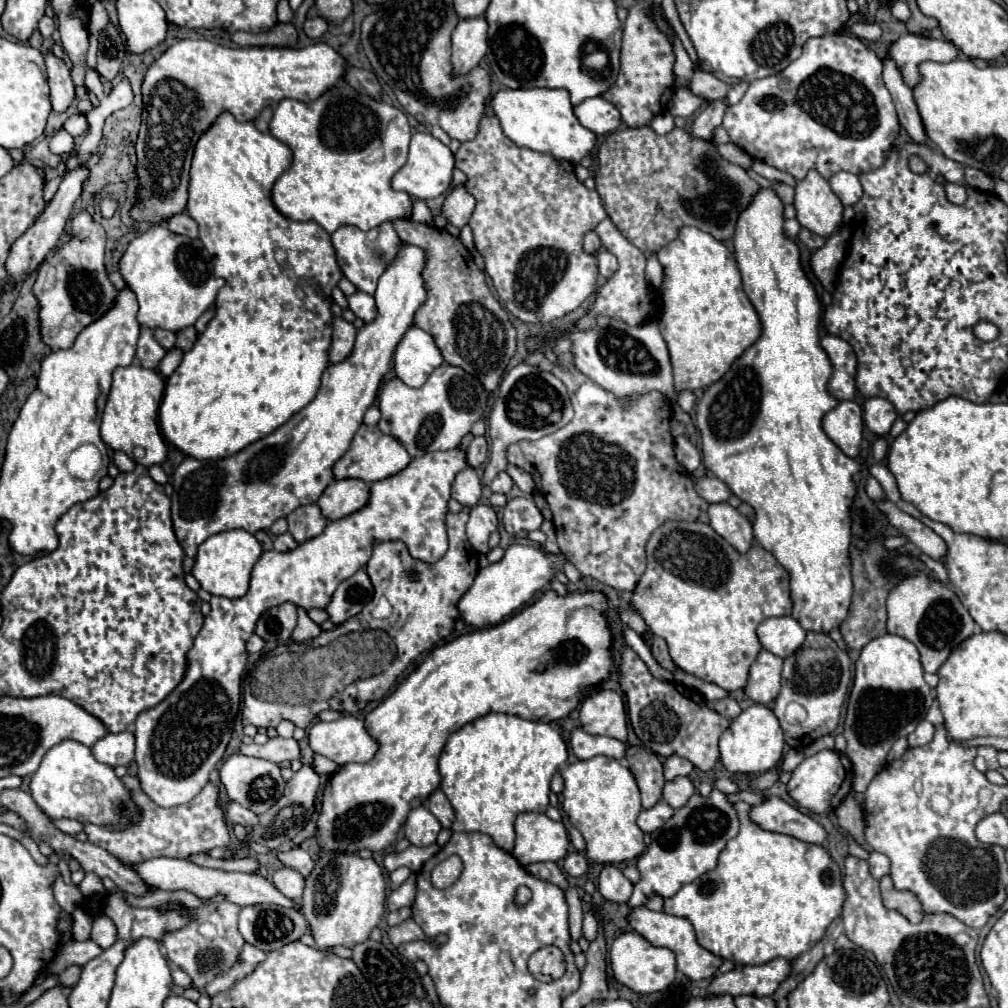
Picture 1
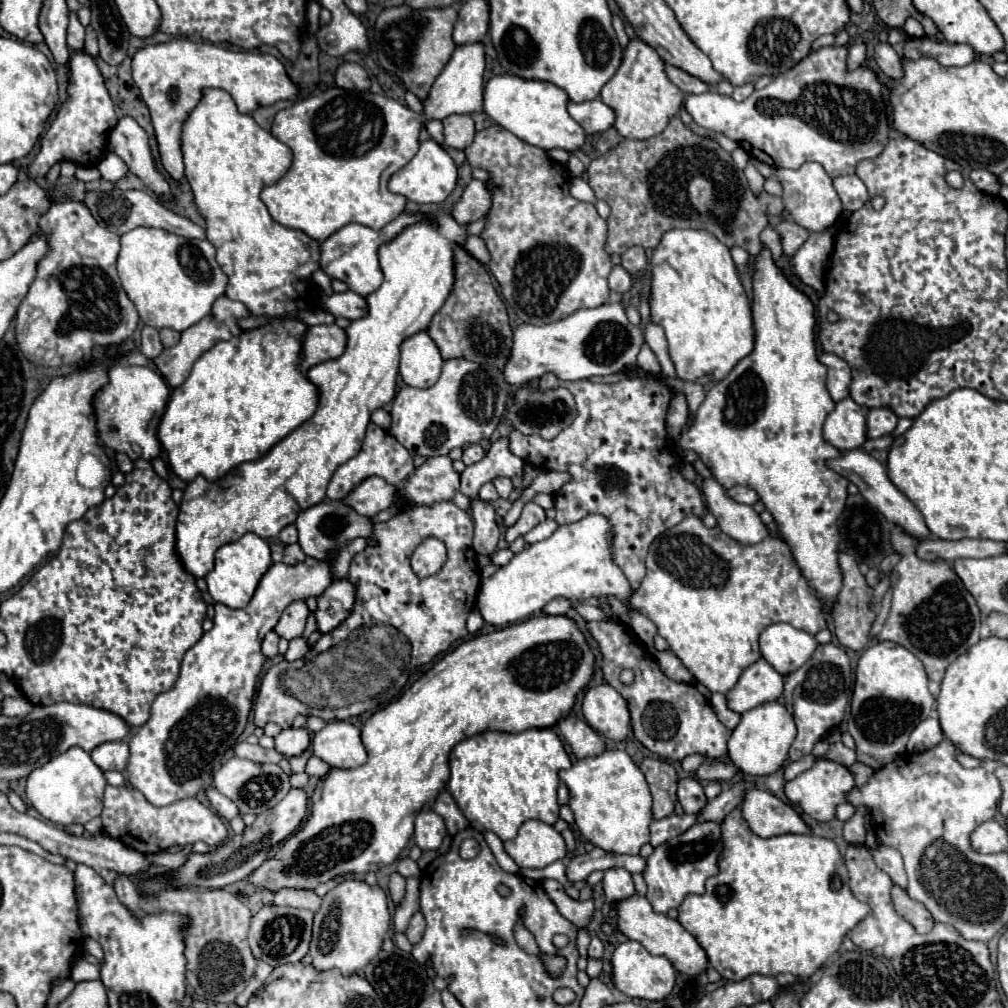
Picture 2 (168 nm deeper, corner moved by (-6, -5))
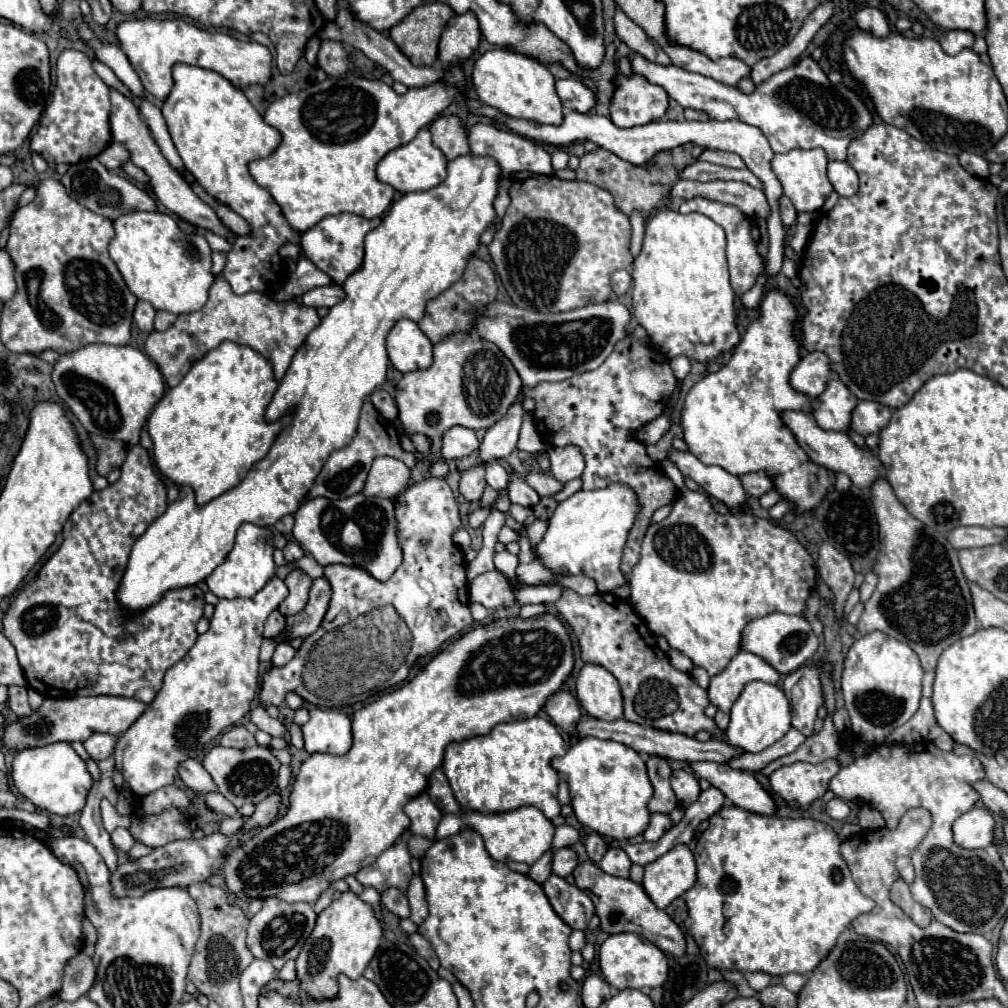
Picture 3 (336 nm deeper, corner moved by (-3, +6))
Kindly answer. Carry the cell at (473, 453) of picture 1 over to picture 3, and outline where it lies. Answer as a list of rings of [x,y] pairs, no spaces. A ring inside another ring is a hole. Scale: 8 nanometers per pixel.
[[[451,427],[449,431],[443,433],[441,437],[443,447],[441,447],[441,457],[445,461],[449,459],[461,459],[475,449],[479,449],[479,439],[473,429],[467,427]]]

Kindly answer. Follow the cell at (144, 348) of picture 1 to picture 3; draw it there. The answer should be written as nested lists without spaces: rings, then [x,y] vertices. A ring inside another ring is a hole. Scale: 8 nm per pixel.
[[[137,301],[135,313],[133,313],[133,321],[141,331],[145,331],[145,333],[153,331],[153,317],[155,317],[155,309],[151,307],[151,303]]]

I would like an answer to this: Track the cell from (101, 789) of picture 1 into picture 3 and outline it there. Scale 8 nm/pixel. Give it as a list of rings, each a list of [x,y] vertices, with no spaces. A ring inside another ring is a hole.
[[[51,743],[19,751],[11,765],[11,777],[23,797],[27,797],[35,807],[55,815],[79,813],[85,807],[85,797],[93,783],[85,761],[71,749],[69,743]]]

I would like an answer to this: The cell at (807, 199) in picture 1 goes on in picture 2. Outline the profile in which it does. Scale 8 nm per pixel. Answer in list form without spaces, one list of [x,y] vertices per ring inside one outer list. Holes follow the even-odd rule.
[[[808,162],[798,170],[776,170],[776,180],[784,188],[782,194],[784,208],[790,212],[792,220],[798,226],[806,228],[808,232],[824,232],[830,226],[834,226],[834,222],[842,212],[842,202],[832,186],[832,178],[826,174],[826,170],[820,164]]]

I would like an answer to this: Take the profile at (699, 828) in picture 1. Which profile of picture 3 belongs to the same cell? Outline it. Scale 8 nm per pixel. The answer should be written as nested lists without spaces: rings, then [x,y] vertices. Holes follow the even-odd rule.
[[[687,845],[673,847],[657,861],[645,865],[643,889],[655,907],[665,909],[695,885],[695,859]]]

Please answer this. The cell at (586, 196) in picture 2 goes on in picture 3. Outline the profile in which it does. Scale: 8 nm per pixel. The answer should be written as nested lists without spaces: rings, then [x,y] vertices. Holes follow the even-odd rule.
[[[477,123],[469,129],[469,147],[473,155],[491,155],[499,163],[505,177],[510,177],[514,172],[529,171],[529,173],[539,173],[539,175],[553,175],[551,167],[551,157],[545,149],[535,145],[531,139],[521,137],[511,131],[501,131],[493,125]]]

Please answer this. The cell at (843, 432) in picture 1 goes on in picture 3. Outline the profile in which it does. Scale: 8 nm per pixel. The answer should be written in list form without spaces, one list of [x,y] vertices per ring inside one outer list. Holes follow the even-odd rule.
[[[829,379],[825,391],[811,401],[811,413],[815,421],[823,429],[847,431],[847,423],[851,423],[851,411],[855,409],[855,395],[847,391],[847,387],[837,379]]]

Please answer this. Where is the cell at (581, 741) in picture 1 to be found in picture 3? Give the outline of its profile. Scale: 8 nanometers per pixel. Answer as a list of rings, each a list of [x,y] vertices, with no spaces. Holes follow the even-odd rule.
[[[555,691],[545,701],[545,713],[551,717],[551,721],[567,731],[571,735],[571,743],[575,743],[579,737],[575,735],[575,723],[581,717],[581,705],[579,701],[567,693],[567,691]]]

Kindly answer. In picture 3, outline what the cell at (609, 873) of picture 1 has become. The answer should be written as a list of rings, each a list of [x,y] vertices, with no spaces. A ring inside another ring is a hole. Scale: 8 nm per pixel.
[[[609,847],[605,857],[599,861],[599,867],[609,873],[609,875],[617,875],[617,877],[629,877],[629,869],[631,869],[631,859],[627,857],[627,853],[619,847]]]

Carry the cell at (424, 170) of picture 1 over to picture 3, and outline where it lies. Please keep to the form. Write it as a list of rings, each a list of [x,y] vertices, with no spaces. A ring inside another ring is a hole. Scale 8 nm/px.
[[[421,129],[417,137],[401,145],[393,151],[389,151],[379,163],[377,163],[377,179],[391,185],[395,191],[401,193],[413,193],[413,191],[429,191],[443,183],[447,177],[447,159],[445,155],[431,143],[431,133],[429,129]]]

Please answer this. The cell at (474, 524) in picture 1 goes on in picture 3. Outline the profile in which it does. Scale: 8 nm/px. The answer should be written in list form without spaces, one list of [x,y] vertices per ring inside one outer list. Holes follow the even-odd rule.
[[[473,465],[469,469],[465,469],[461,473],[459,479],[459,493],[467,499],[467,501],[479,501],[479,497],[483,495],[485,489],[485,467],[481,465]]]

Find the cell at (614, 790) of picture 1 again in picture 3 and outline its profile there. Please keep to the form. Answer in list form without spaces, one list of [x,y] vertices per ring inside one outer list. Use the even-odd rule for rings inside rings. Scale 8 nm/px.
[[[585,737],[571,745],[563,757],[551,759],[551,765],[569,783],[571,805],[579,823],[613,841],[625,841],[645,831],[649,823],[647,803],[653,797],[653,787],[645,761],[637,751],[623,743]]]

